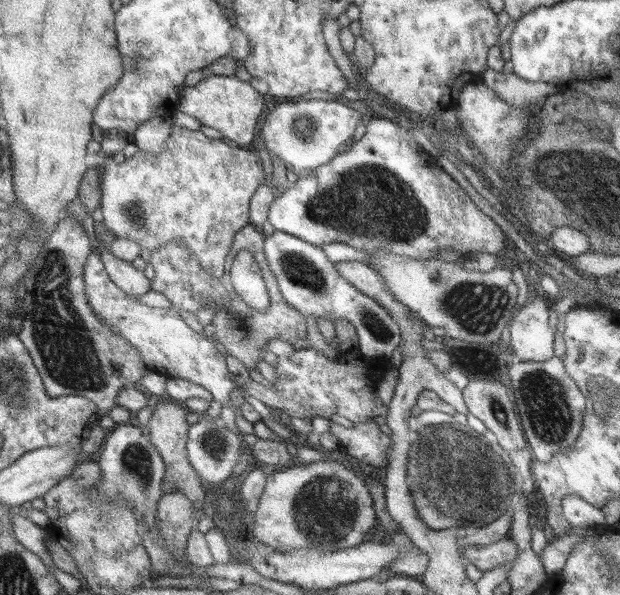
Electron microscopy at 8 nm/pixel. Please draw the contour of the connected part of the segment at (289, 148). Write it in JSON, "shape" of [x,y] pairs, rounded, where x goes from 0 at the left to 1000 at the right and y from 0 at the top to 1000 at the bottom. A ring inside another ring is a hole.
{"shape":[[[503,166],[484,168],[477,173],[448,168],[444,170],[439,187],[431,188],[429,198],[424,200],[423,229],[437,264],[448,262],[461,276],[463,287],[466,287],[465,281],[473,281],[479,297],[492,299],[502,296],[503,284],[537,271],[545,261],[552,239],[558,239],[568,229],[568,218],[561,225],[561,215],[571,215],[581,202],[589,200],[571,185],[561,185],[555,205],[555,175],[545,175],[544,168]],[[529,171],[532,171],[532,222],[529,222]]]}

